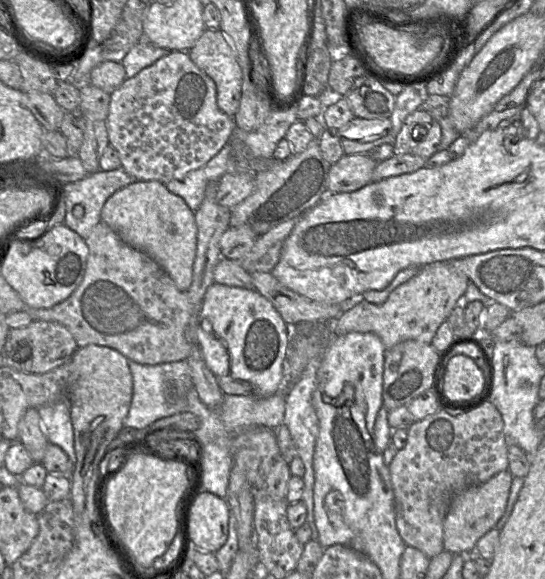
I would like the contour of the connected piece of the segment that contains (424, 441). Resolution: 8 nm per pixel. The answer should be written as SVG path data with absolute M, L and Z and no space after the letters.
M491 402L458 415L438 409L424 419L413 421L407 428L404 447L397 451L388 466L394 493L395 524L405 545L420 550L429 559L444 551L443 521L452 498L462 490L485 483L497 473L507 470L507 451L503 419Z

